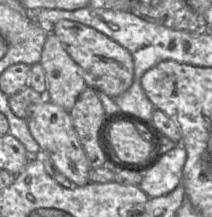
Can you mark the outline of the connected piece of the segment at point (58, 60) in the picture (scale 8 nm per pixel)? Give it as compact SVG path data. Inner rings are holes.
M53 32L48 33L39 63L46 78L46 90L41 96L69 111L87 86L81 70Z

